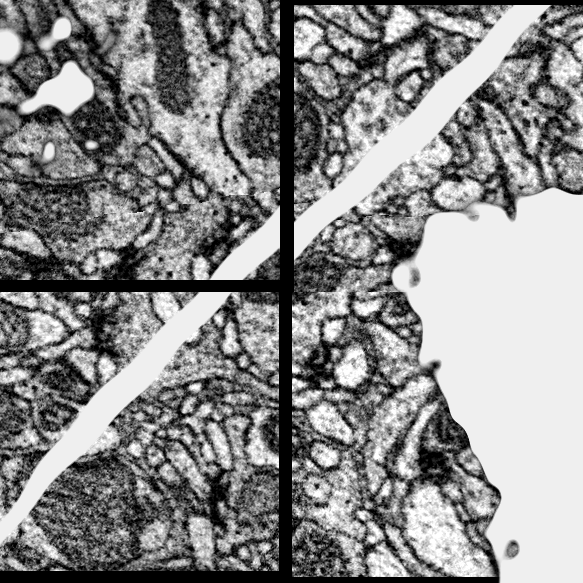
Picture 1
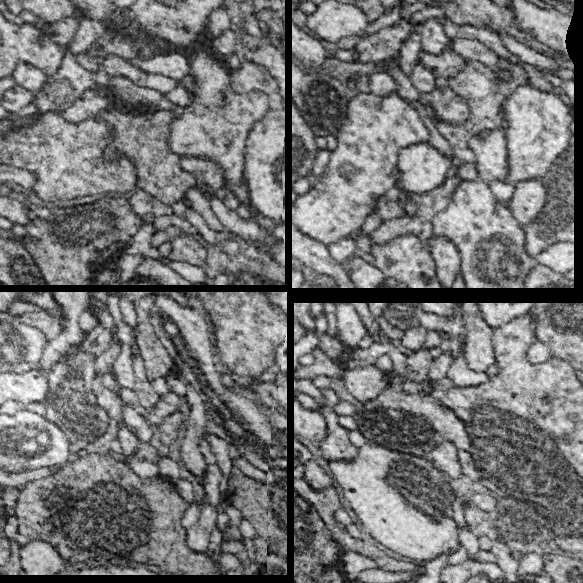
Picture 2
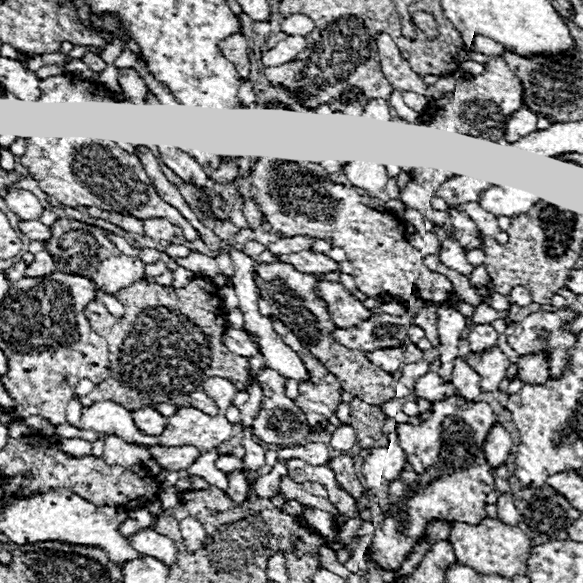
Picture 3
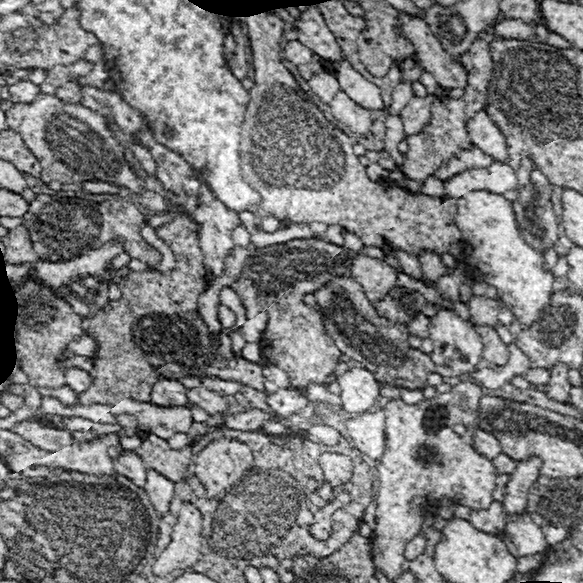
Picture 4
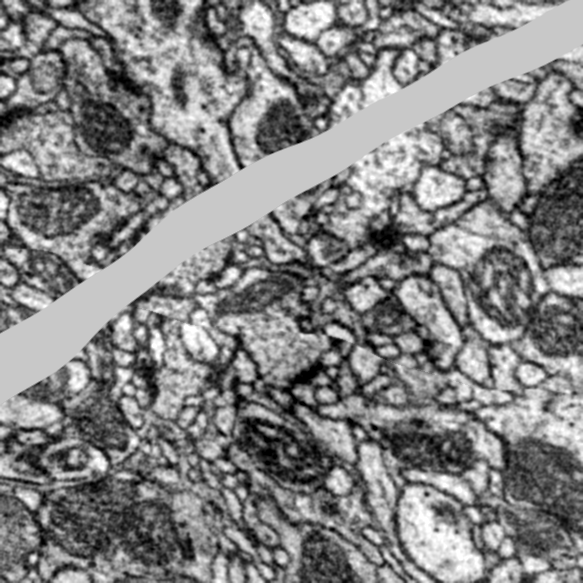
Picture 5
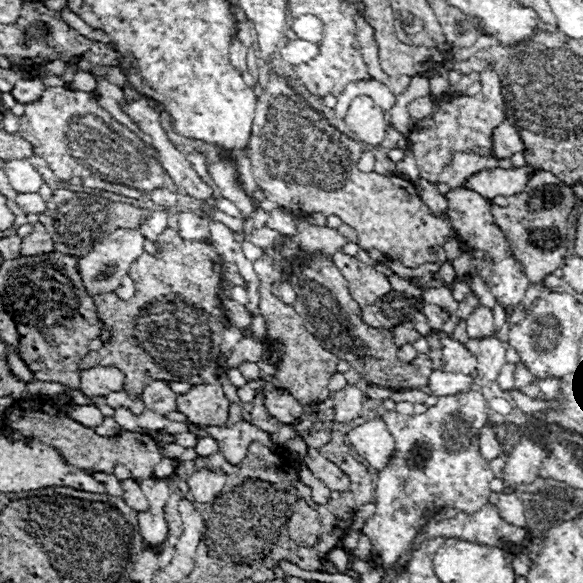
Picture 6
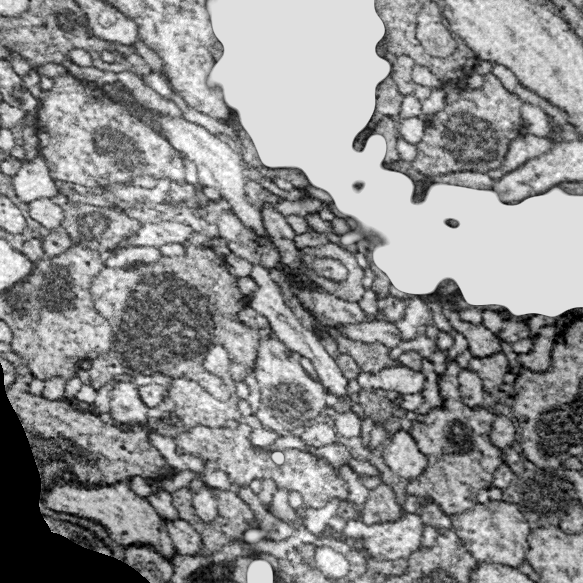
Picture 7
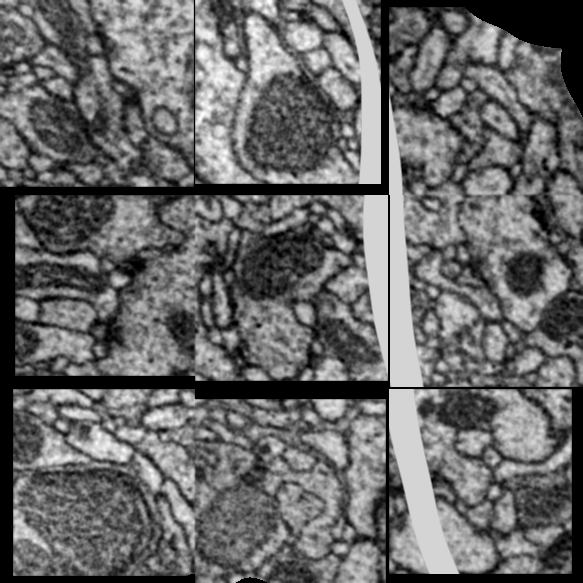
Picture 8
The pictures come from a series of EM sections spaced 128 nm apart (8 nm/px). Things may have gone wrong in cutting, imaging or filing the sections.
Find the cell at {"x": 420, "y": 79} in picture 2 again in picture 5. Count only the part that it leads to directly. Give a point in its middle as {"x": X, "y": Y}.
{"x": 406, "y": 69}

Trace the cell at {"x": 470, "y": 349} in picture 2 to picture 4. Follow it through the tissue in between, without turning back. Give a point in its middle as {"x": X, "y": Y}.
{"x": 495, "y": 351}

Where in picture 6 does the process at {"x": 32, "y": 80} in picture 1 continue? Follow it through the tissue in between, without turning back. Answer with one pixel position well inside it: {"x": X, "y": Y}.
{"x": 84, "y": 81}

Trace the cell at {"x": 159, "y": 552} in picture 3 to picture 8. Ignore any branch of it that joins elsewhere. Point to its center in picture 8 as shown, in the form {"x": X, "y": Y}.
{"x": 89, "y": 438}

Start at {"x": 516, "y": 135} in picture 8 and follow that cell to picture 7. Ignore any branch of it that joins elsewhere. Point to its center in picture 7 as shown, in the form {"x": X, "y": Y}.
{"x": 529, "y": 147}

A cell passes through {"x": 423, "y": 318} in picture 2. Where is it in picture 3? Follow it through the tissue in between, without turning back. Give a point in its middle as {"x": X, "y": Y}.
{"x": 383, "y": 331}

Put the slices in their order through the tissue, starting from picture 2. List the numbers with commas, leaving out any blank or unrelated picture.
2, 5, 1, 8, 4, 6, 3, 7

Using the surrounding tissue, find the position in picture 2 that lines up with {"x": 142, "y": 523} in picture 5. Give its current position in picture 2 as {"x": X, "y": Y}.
{"x": 117, "y": 511}

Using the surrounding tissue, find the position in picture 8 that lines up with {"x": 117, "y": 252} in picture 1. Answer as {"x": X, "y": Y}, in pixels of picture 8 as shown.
{"x": 127, "y": 260}

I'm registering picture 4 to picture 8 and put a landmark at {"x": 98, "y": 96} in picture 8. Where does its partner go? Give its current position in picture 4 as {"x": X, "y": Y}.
{"x": 103, "y": 106}

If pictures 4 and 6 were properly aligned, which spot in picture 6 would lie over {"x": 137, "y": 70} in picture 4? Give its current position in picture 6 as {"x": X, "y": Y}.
{"x": 145, "y": 65}

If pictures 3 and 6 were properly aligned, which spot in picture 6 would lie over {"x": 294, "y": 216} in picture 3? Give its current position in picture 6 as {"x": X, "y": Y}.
{"x": 301, "y": 179}

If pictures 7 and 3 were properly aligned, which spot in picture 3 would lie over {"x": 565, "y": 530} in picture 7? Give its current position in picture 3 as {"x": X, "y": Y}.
{"x": 563, "y": 548}

